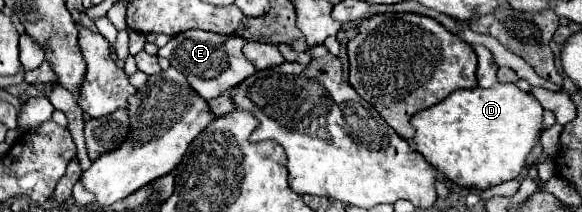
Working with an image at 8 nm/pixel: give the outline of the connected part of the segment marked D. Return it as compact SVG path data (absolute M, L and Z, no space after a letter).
M496 84L488 90L456 90L440 104L422 110L412 118L412 126L416 128L414 144L416 150L448 180L466 188L490 188L502 184L506 180L514 180L526 168L526 158L540 140L542 130L542 106L540 102L528 94L518 90L514 84Z

